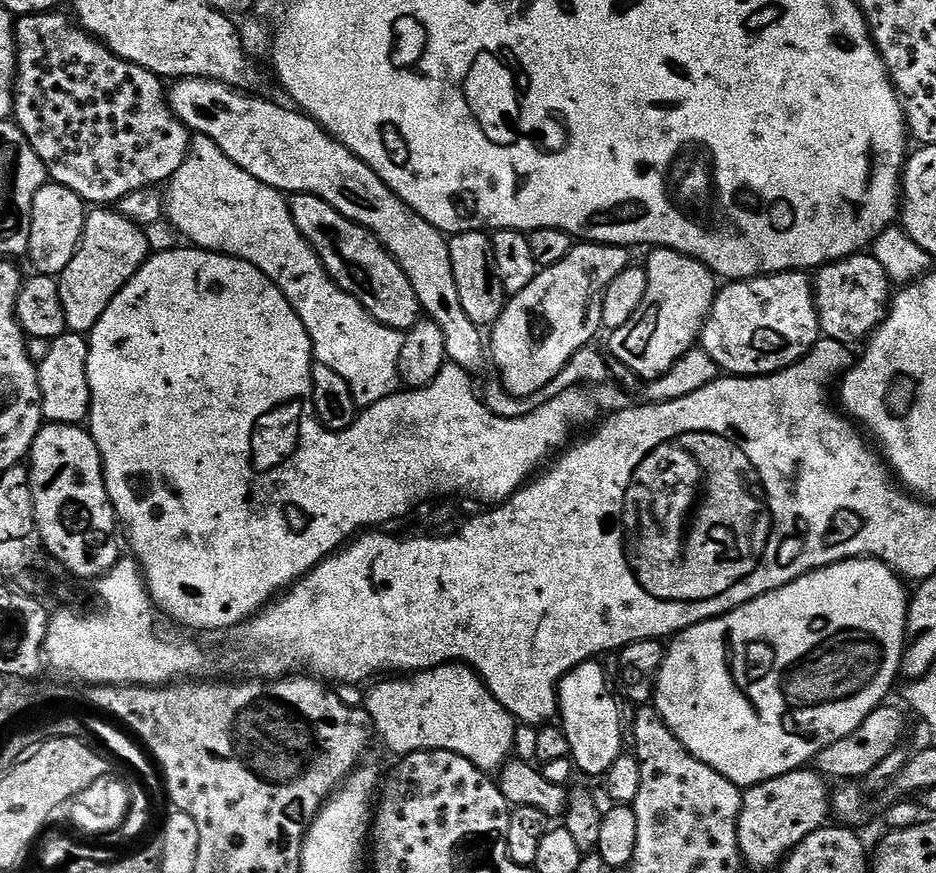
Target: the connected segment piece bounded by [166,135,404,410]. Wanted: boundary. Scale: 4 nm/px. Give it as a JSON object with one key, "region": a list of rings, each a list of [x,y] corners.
{"region":[[[193,135],[190,140],[188,156],[182,166],[167,181],[166,189],[166,219],[180,231],[181,237],[189,245],[202,248],[205,252],[218,252],[221,256],[233,256],[235,260],[250,262],[290,302],[290,306],[302,318],[302,326],[306,326],[306,334],[310,334],[312,354],[315,363],[330,366],[350,386],[350,394],[354,394],[357,409],[363,410],[382,402],[382,398],[392,395],[400,384],[400,371],[398,362],[402,354],[404,336],[395,328],[387,328],[379,324],[368,312],[367,308],[350,294],[346,294],[330,278],[325,270],[324,263],[318,254],[306,242],[302,230],[292,217],[292,205],[285,193],[258,182],[254,174],[246,174],[210,138]]]}

